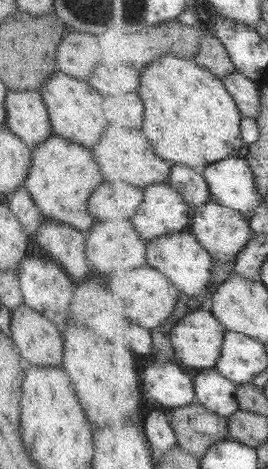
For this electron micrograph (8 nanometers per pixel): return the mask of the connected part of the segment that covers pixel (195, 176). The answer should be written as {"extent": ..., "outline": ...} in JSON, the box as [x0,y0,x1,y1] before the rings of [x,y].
{"extent":[167,164,209,210],"outline":[[[185,164],[174,165],[167,182],[181,192],[181,196],[188,201],[192,210],[209,203],[209,183],[202,170]]]}

